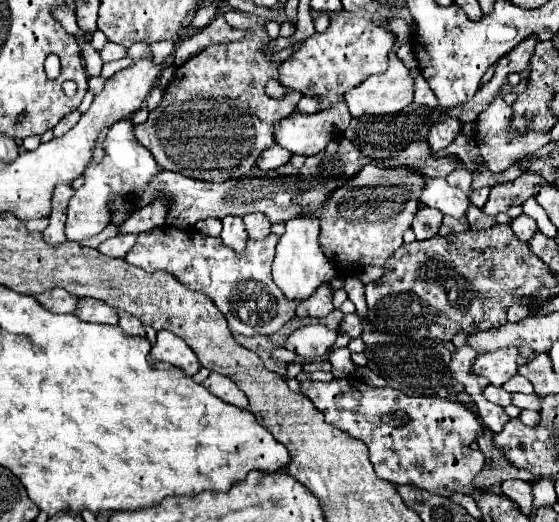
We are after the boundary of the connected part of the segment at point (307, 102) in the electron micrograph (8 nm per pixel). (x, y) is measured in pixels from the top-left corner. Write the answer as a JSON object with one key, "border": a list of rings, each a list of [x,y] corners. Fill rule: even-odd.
{"border":[[[302,96],[298,104],[298,110],[302,114],[316,114],[320,108],[322,108],[322,100],[318,96]]]}

